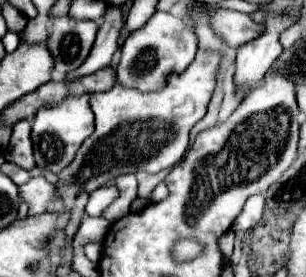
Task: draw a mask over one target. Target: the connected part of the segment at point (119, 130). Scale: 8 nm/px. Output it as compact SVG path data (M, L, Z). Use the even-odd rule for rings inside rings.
M198 50L184 74L172 74L168 86L160 92L140 94L140 90L126 90L124 86L114 86L108 92L94 92L90 96L90 106L96 116L96 130L80 146L74 160L58 174L56 194L62 200L76 198L80 192L90 194L98 190L120 174L140 170L156 174L176 166L186 154L190 128L206 114L206 104L216 86L218 64L218 52Z

